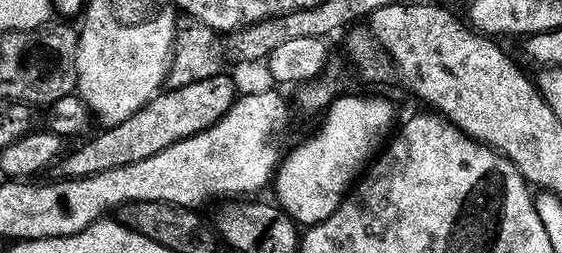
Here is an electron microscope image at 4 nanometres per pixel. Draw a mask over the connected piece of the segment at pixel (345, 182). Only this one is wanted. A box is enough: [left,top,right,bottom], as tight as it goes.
[274,96,394,227]

